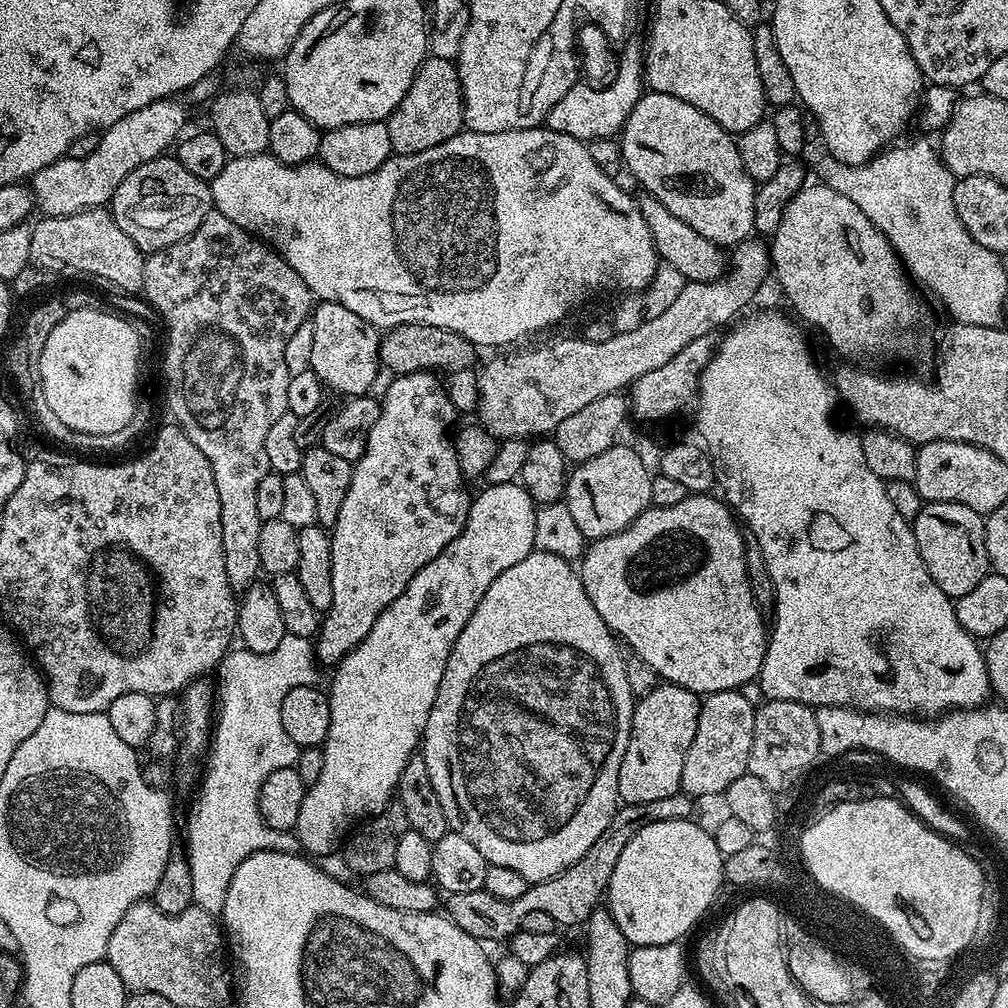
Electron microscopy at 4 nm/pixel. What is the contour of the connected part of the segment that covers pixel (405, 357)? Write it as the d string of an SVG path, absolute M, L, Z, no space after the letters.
M399 324L397 328L387 329L380 342L380 367L392 371L393 377L414 374L415 372L434 372L447 374L454 370L466 370L475 365L477 345L470 343L462 334L446 330L442 326L425 324Z

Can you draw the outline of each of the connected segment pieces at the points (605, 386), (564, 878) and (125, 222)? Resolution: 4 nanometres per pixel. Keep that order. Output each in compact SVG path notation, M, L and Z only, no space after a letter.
M749 238L731 249L730 267L721 279L707 284L685 283L682 294L674 298L674 303L664 313L658 314L658 318L642 322L638 330L616 332L608 341L601 343L588 342L583 338L556 340L553 344L540 344L537 348L528 348L525 352L516 352L508 357L500 356L497 360L490 361L478 372L480 398L476 402L476 412L480 427L495 436L497 441L540 438L545 434L555 433L562 418L582 410L582 406L594 402L594 398L602 398L611 392L627 389L635 384L642 374L650 374L650 370L658 370L658 366L670 362L670 358L674 358L674 354L678 354L682 346L690 346L694 338L713 335L717 331L715 328L723 329L731 325L741 315L739 312L755 298L756 291L764 284L764 279L767 276L769 279L771 267L769 245L763 239Z
M681 791L670 794L670 798L661 798L655 802L621 803L612 816L610 826L606 826L606 830L598 834L598 842L594 842L594 846L590 846L590 850L586 850L586 854L582 854L582 858L574 862L574 866L562 870L562 874L543 880L540 884L529 884L526 894L509 900L494 898L494 894L485 892L483 888L469 890L466 894L451 894L446 900L446 915L455 922L458 930L466 930L470 938L481 942L511 940L512 935L520 931L522 918L526 918L526 914L535 914L538 910L546 910L546 914L550 914L550 918L554 918L558 926L583 925L592 911L601 907L608 891L610 874L614 874L614 866L618 866L618 854L626 850L626 842L630 842L630 838L634 838L634 834L638 834L642 826L650 826L654 822L689 819L693 815L692 804L693 797Z
M172 154L154 158L146 162L146 166L138 166L138 170L130 170L130 174L122 178L122 186L114 190L110 201L114 222L122 226L122 231L145 254L174 246L174 242L182 242L194 234L194 230L202 226L202 218L206 218L213 208L209 181L194 178L194 174L190 174L190 170L186 170L186 166L182 166Z

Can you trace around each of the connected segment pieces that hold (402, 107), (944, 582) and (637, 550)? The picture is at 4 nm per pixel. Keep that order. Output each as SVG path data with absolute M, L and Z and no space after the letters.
M425 57L418 74L410 84L406 97L385 121L395 155L421 153L430 146L440 145L459 133L464 123L464 96L455 63L448 58Z
M924 502L920 505L920 512L911 521L914 542L918 542L918 554L930 570L930 578L948 596L959 598L962 594L970 594L982 578L989 575L990 565L986 554L986 534L984 533L985 517L979 512L970 510L970 506L962 506L958 502Z
M689 494L675 506L662 506L661 508L649 506L642 515L634 518L634 522L630 522L630 526L626 526L626 530L601 540L593 540L587 545L579 561L578 571L586 594L590 594L590 602L594 602L594 610L602 614L602 622L606 622L606 626L613 634L619 637L625 645L628 643L627 647L636 652L638 658L642 658L642 662L647 662L655 670L661 681L677 684L679 688L685 688L697 694L707 694L740 690L744 685L753 683L759 677L760 667L768 649L769 633L766 631L765 617L750 594L750 582L744 561L745 533L742 528L740 532L739 527L741 528L741 525L731 507L719 495Z

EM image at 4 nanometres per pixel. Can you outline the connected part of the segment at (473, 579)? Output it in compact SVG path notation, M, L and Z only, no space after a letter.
M519 482L489 484L481 489L468 505L464 533L454 538L454 542L450 542L450 546L446 546L434 562L422 566L422 570L414 574L410 586L406 586L406 590L402 590L402 594L398 594L398 598L382 610L370 634L366 634L366 638L362 638L362 642L335 665L332 688L327 689L330 730L322 745L322 774L318 774L316 784L307 785L294 829L294 836L300 839L301 846L305 848L303 851L309 857L328 856L335 848L337 851L357 825L381 815L394 799L402 769L421 743L434 698L438 698L442 674L446 674L450 650L458 634L462 634L462 626L470 622L470 614L474 614L478 602L482 602L482 594L490 590L490 582L494 582L498 574L510 570L510 566L522 562L522 558L529 556L536 547L534 526L537 505L524 485Z

